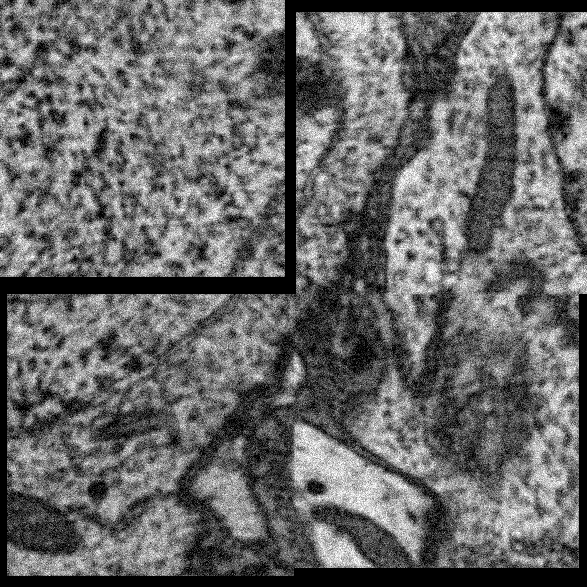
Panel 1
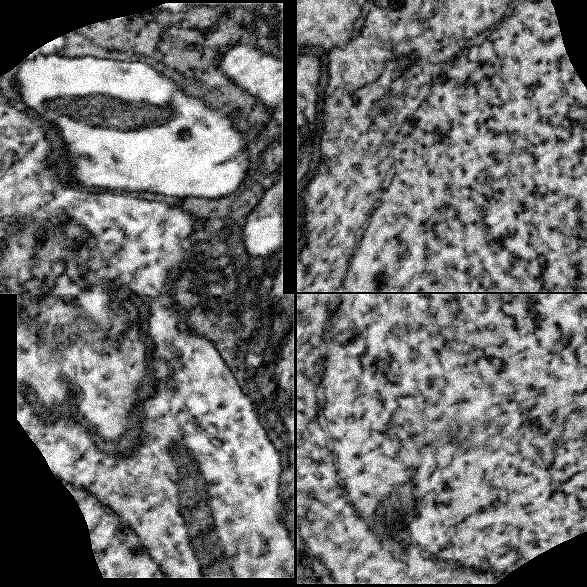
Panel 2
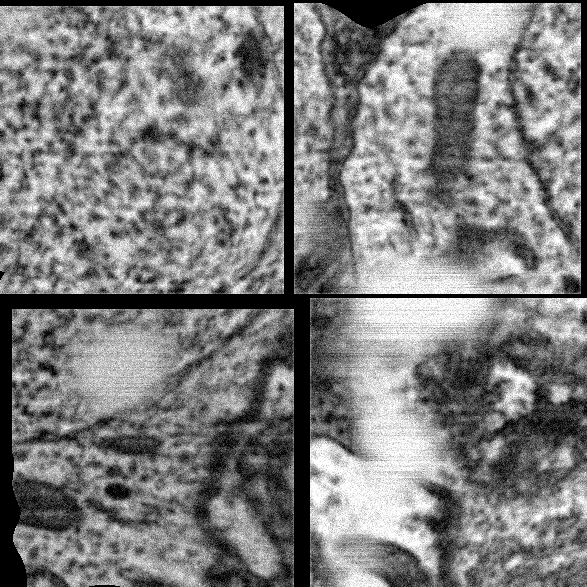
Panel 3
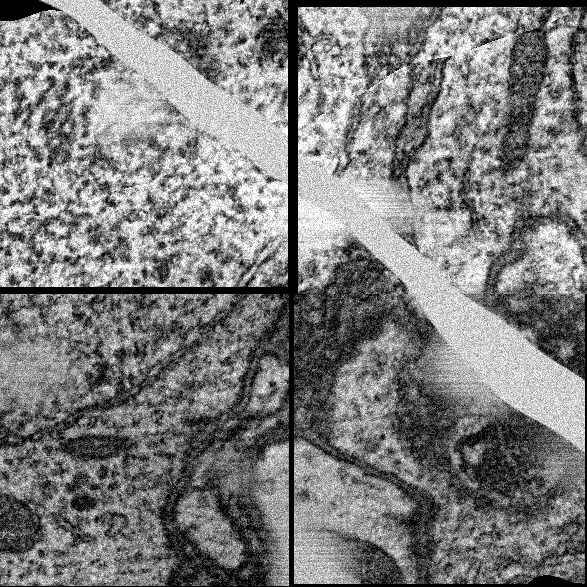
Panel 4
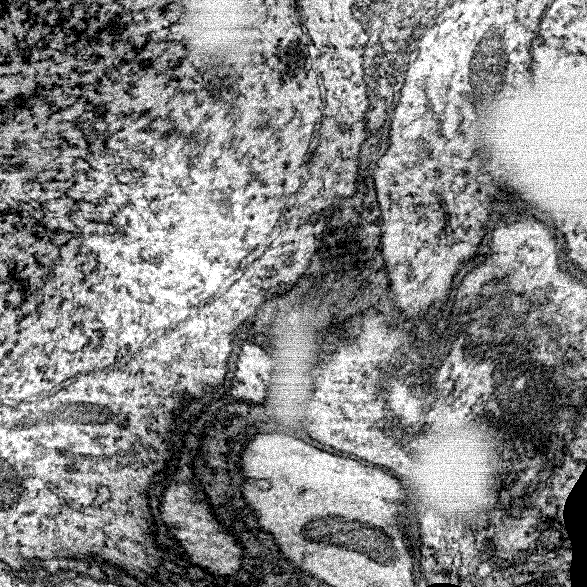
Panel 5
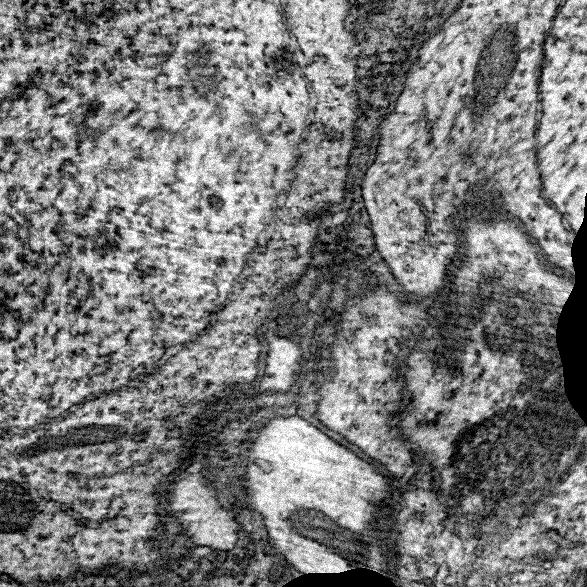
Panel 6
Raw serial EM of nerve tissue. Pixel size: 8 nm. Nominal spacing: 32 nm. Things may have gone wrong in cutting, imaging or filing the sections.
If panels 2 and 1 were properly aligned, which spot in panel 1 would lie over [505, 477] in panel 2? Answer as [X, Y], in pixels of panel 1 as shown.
[175, 11]

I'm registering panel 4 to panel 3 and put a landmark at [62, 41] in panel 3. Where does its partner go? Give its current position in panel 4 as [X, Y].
[63, 51]

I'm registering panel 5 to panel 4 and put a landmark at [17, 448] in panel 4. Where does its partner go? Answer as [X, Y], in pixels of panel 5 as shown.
[13, 411]

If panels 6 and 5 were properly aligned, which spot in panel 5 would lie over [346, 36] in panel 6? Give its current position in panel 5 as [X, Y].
[352, 24]

